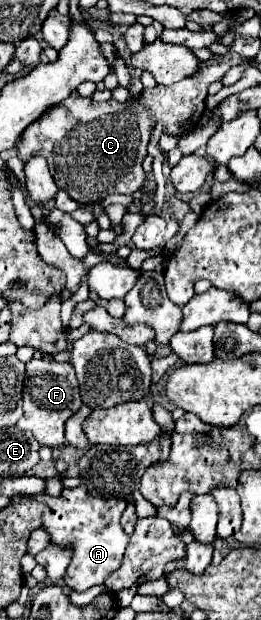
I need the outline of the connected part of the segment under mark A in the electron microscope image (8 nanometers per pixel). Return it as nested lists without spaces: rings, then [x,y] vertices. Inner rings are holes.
[[[84,485],[74,489],[62,489],[60,497],[38,493],[34,495],[34,499],[46,505],[46,511],[42,513],[42,525],[50,535],[50,543],[72,551],[72,561],[64,577],[64,583],[70,589],[86,591],[94,585],[100,585],[110,573],[114,573],[122,565],[122,557],[130,541],[120,525],[120,515],[126,509],[124,499],[92,497]]]

